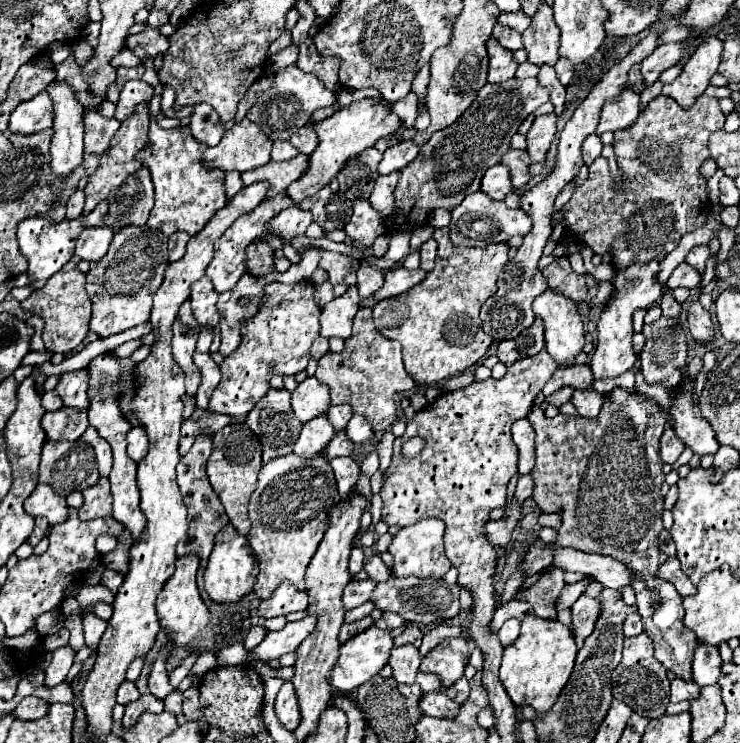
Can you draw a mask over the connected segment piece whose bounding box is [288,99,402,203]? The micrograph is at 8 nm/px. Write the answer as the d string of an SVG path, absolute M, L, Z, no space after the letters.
M362 99L362 101L356 101L352 105L336 109L332 117L328 117L328 119L324 119L318 125L312 127L318 133L320 143L318 143L316 151L310 155L310 171L308 171L308 175L298 179L298 183L292 183L288 187L290 197L296 203L300 203L302 199L318 193L322 187L326 187L338 175L338 171L344 167L344 163L348 159L358 157L362 151L374 147L374 143L378 139L394 135L400 127L402 127L402 119L390 111L390 103L384 101L384 99L380 99L380 101Z

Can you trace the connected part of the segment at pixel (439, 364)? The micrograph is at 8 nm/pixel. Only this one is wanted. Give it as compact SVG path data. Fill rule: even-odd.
M436 229L438 257L434 271L410 291L376 303L374 325L386 339L402 343L404 367L420 385L432 385L454 377L476 365L494 343L482 331L480 307L496 293L496 281L502 267L508 263L506 243L490 247L456 247L450 241L448 229Z

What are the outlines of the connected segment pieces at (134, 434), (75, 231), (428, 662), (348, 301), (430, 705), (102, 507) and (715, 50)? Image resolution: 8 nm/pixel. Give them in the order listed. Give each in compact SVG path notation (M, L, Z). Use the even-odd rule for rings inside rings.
M134 427L128 435L128 455L136 463L148 453L148 435L144 427Z
M102 201L92 213L82 215L78 219L64 219L62 223L50 223L48 219L42 217L34 217L34 219L24 219L18 225L18 243L20 243L20 251L22 255L26 255L30 267L28 267L28 275L32 281L32 289L42 289L42 285L54 275L58 273L74 255L74 245L76 239L80 237L84 227L106 227L108 223L104 221L104 215L108 213L108 201Z
M466 637L444 639L436 645L420 663L420 671L438 675L442 687L452 687L460 677L464 677L464 667L468 665L468 641Z
M350 287L342 297L332 299L324 309L322 309L322 329L320 335L330 339L330 337L340 337L348 339L352 335L352 319L358 311L358 291L356 287Z
M424 693L420 699L420 709L424 715L454 719L460 711L460 703L448 699L444 693Z
M100 479L96 485L82 491L82 495L84 495L84 505L78 509L78 517L92 519L92 517L110 517L112 515L108 479Z
M706 37L696 53L684 65L684 73L670 85L664 85L662 95L674 99L682 109L694 105L694 101L706 91L712 75L720 63L722 43L718 37Z

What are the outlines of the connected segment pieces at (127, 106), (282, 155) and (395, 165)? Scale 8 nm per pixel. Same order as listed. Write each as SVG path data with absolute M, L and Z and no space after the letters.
M134 79L134 81L128 81L120 93L120 99L116 103L116 113L114 113L114 119L118 121L124 121L128 119L132 113L134 113L134 105L138 103L148 103L154 95L154 89L140 81L140 79Z
M274 141L272 147L272 159L274 161L288 161L298 155L298 149L290 141Z
M402 141L402 143L386 149L384 159L378 165L380 175L386 175L386 173L392 173L392 171L404 169L418 155L418 151L420 151L418 145L414 145L412 141Z

